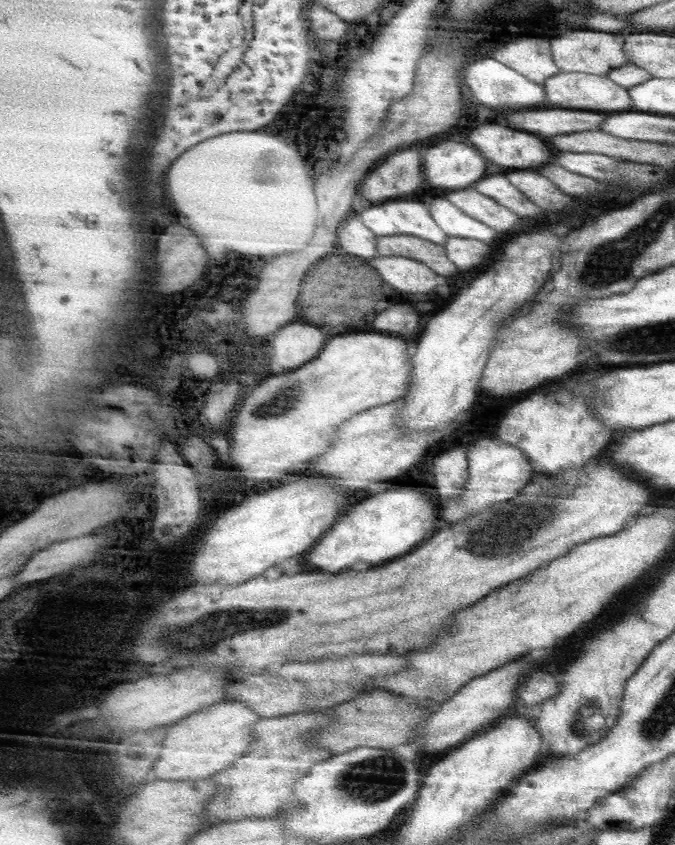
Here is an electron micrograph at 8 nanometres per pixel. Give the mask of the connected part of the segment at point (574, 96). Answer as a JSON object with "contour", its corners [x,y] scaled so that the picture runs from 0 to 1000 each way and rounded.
{"contour":[[[831,84],[806,97],[812,121],[831,128],[849,130],[884,130],[884,133],[923,133],[935,130],[933,114],[917,102],[911,102],[896,89],[880,89],[865,85]]]}

